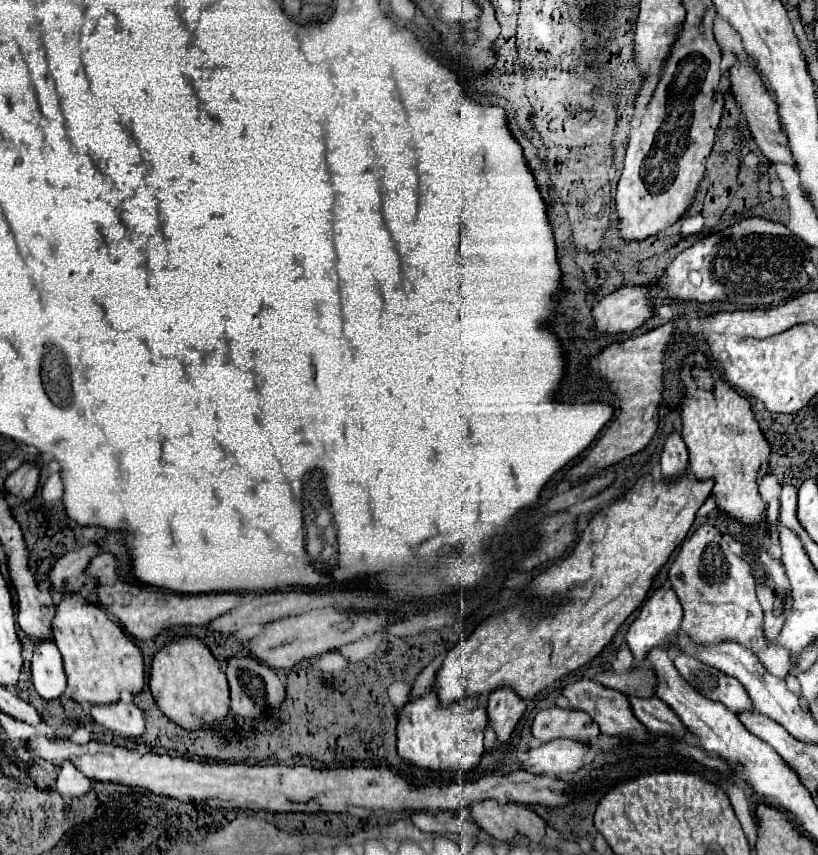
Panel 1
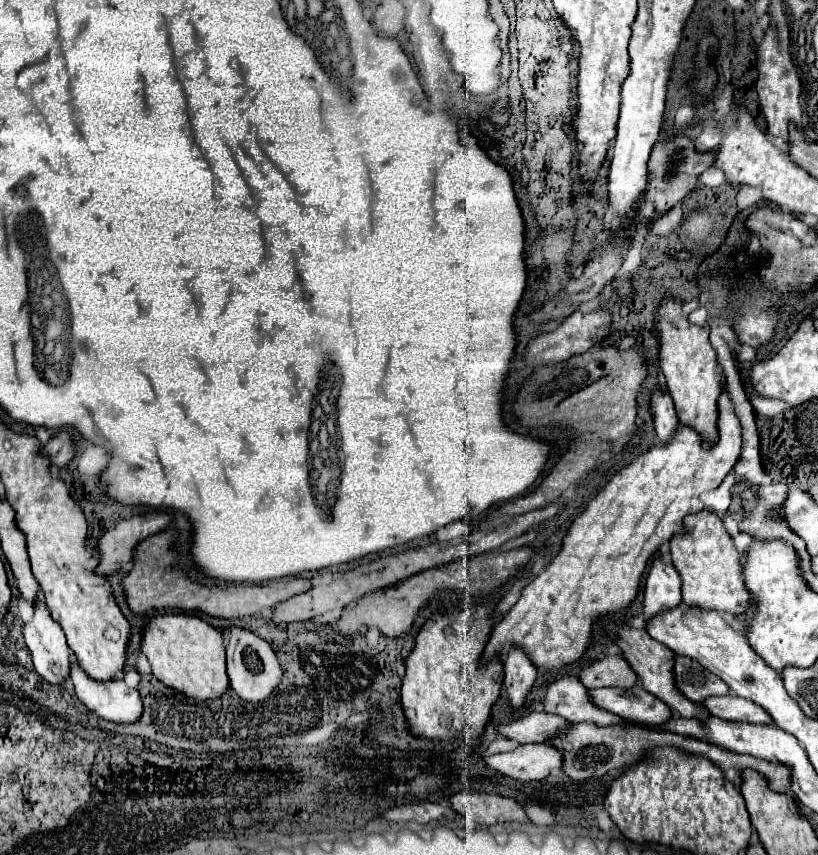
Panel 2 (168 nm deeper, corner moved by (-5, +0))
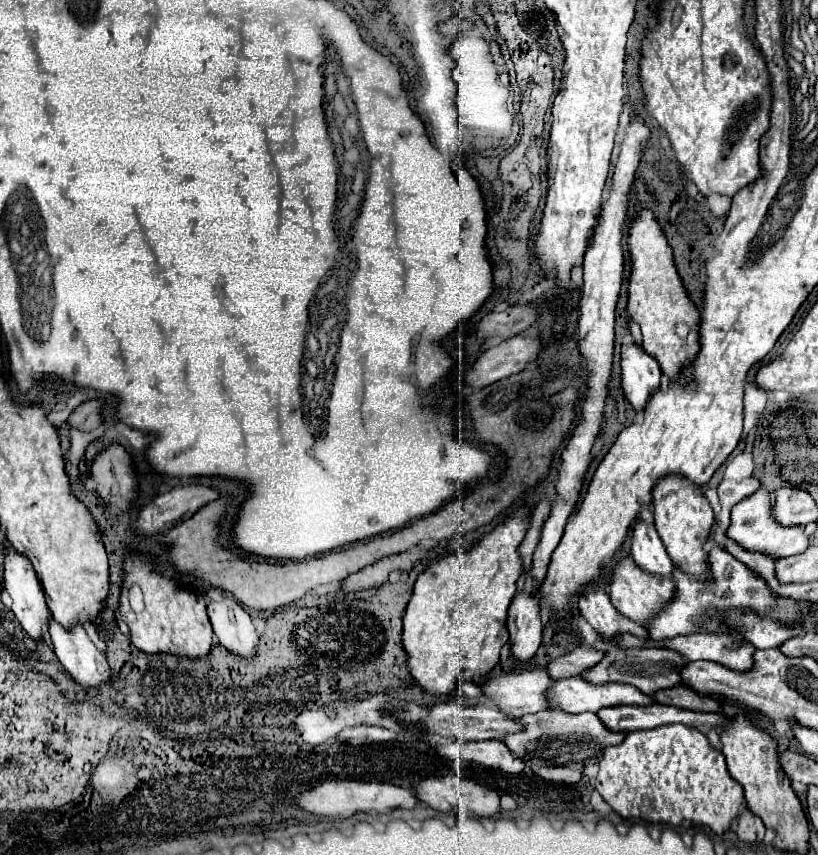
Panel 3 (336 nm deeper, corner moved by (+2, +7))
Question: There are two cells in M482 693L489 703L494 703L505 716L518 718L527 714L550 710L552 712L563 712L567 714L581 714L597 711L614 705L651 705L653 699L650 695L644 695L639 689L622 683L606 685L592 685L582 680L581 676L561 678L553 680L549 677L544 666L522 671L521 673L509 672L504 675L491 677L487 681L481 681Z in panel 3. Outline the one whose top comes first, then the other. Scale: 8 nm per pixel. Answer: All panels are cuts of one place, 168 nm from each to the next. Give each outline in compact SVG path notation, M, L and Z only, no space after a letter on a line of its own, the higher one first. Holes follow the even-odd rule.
M544 666L481 681L482 693L505 716L518 718L546 710L546 688L554 682Z
M581 676L561 678L554 680L546 688L546 710L552 712L563 712L567 714L581 714L591 712L597 714L597 711L605 707L614 705L651 705L653 699L650 695L644 695L639 689L622 683L613 683L606 685L592 685L582 680Z

